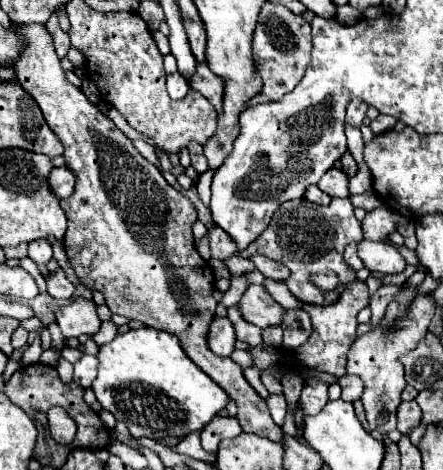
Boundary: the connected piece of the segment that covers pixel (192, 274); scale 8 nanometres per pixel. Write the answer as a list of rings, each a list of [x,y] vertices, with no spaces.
[[[28,24],[22,26],[22,34],[28,40],[28,46],[24,48],[20,60],[16,62],[16,78],[26,88],[28,94],[38,102],[46,124],[50,130],[58,136],[58,140],[64,146],[64,160],[66,168],[70,168],[76,176],[74,194],[66,200],[60,200],[62,210],[68,216],[68,230],[64,234],[64,248],[70,260],[70,266],[78,280],[90,288],[100,290],[106,298],[106,306],[112,314],[122,314],[130,320],[140,320],[150,328],[170,332],[178,336],[182,350],[190,360],[202,368],[226,394],[230,400],[238,406],[238,422],[244,432],[264,436],[272,442],[282,444],[282,428],[274,424],[266,402],[256,394],[256,390],[246,382],[242,376],[242,368],[232,362],[230,358],[214,356],[206,348],[206,332],[210,326],[210,320],[214,320],[216,300],[212,298],[214,288],[214,274],[206,260],[196,252],[194,236],[192,236],[192,222],[196,220],[196,210],[192,202],[182,196],[178,190],[174,190],[158,168],[154,168],[148,160],[140,156],[140,152],[134,148],[132,140],[128,140],[114,122],[104,116],[88,98],[72,86],[64,70],[60,66],[60,58],[54,52],[52,36],[42,24]]]

